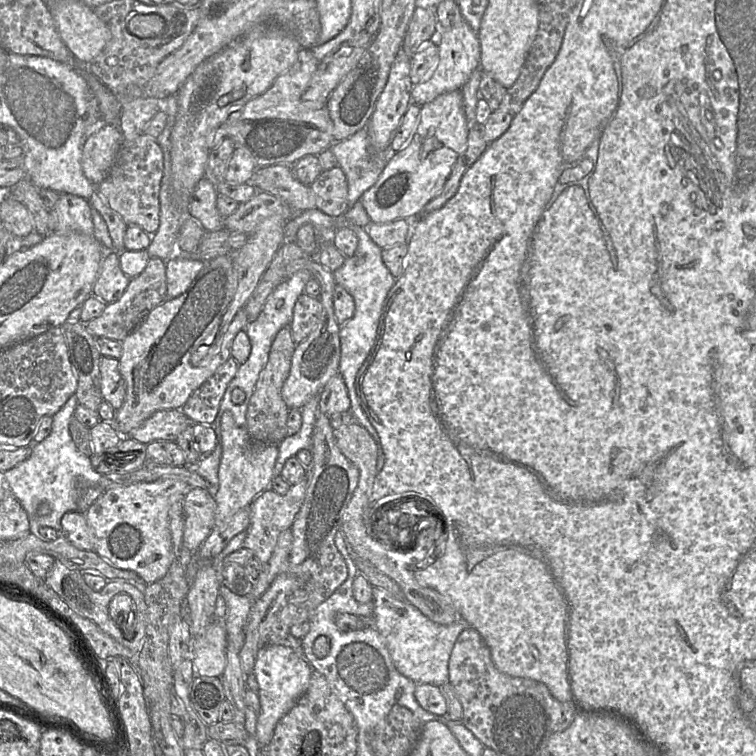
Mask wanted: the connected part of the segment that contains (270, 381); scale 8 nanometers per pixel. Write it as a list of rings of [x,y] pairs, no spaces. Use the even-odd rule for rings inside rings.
[[[289,325],[277,333],[271,345],[268,362],[259,374],[246,411],[245,427],[255,442],[278,446],[287,437],[287,420],[290,409],[282,398],[281,390],[289,375],[296,346]]]

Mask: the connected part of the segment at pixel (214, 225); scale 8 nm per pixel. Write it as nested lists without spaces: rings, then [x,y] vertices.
[[[206,177],[198,182],[192,193],[189,213],[197,218],[207,231],[224,229],[224,217],[216,206],[217,198],[215,186]]]

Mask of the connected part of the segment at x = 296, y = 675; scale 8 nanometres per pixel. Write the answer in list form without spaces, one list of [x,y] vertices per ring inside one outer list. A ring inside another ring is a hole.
[[[285,644],[266,645],[259,650],[252,675],[258,685],[260,710],[257,717],[255,733],[251,736],[259,741],[261,747],[264,747],[271,741],[278,721],[293,707],[297,699],[306,691],[312,670],[312,667],[305,658],[298,655],[294,649]]]

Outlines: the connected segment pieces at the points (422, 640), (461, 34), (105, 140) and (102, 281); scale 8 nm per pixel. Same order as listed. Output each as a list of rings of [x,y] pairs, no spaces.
[[[373,587],[374,612],[372,616],[373,627],[385,638],[387,648],[396,669],[416,684],[430,684],[441,689],[448,682],[449,658],[455,642],[460,633],[471,628],[467,622],[460,619],[451,625],[440,625],[427,618],[418,608],[404,599],[393,597],[388,591]]]
[[[466,21],[459,26],[440,31],[438,48],[439,60],[436,66],[426,79],[413,85],[412,103],[423,106],[443,93],[460,90],[480,65],[479,38],[477,32]]]
[[[105,125],[85,141],[81,166],[93,185],[98,187],[109,173],[122,140],[122,133],[116,125]]]
[[[107,251],[93,286],[93,295],[106,304],[116,302],[122,297],[129,281],[130,278],[121,269],[118,253]]]

